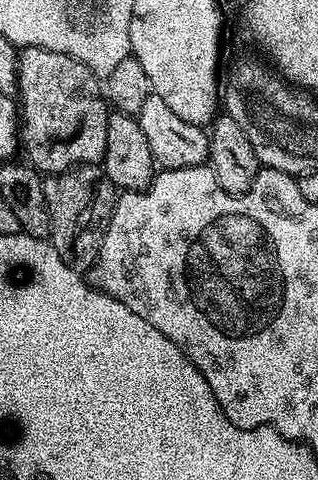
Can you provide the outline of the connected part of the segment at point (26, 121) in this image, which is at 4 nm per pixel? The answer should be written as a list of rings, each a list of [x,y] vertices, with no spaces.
[[[26,46],[17,55],[16,97],[19,99],[19,142],[28,165],[34,170],[45,176],[62,174],[64,170],[97,164],[104,159],[111,110],[102,83],[89,63],[75,60],[72,54],[51,52],[47,46]]]

